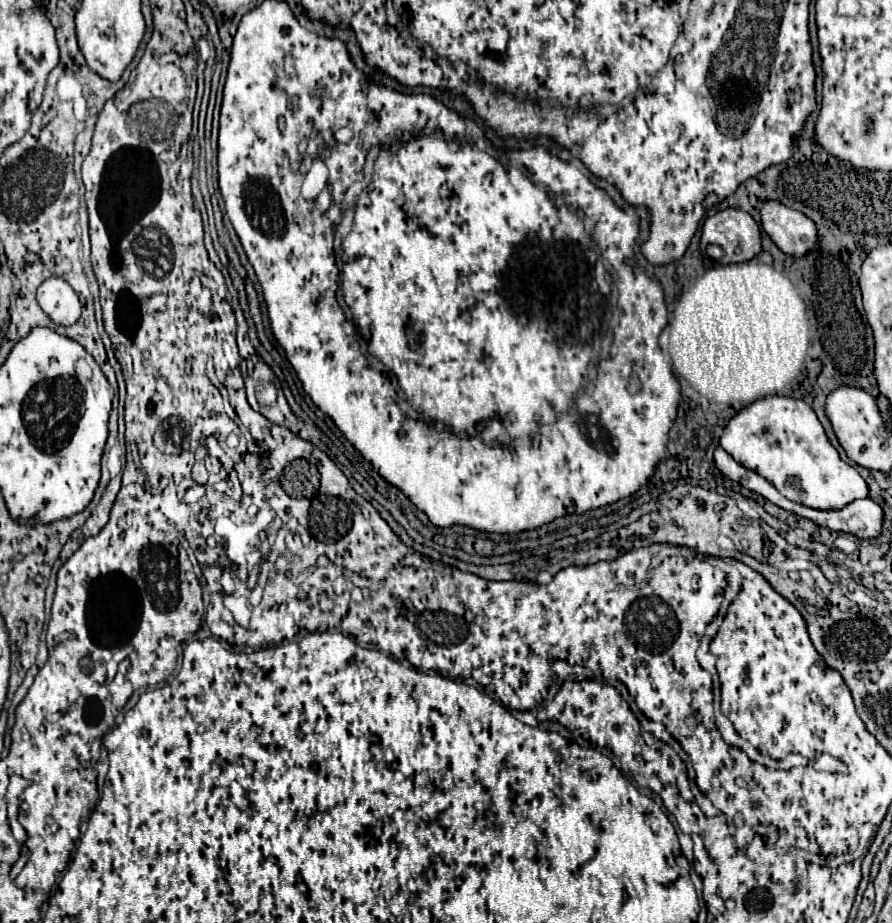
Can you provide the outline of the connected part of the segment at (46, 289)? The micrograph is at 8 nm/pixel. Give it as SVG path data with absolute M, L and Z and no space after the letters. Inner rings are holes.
M49 277L37 289L37 303L59 325L73 325L81 317L81 303L73 287L61 277Z

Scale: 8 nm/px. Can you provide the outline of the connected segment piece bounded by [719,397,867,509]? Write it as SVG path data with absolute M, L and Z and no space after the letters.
M765 397L757 399L751 405L739 409L725 425L723 435L719 439L721 447L741 465L765 477L771 485L777 487L781 495L787 499L813 507L813 509L839 509L849 501L859 497L867 497L867 483L863 477L845 461L841 461L835 447L829 443L815 411L801 399L793 397Z

